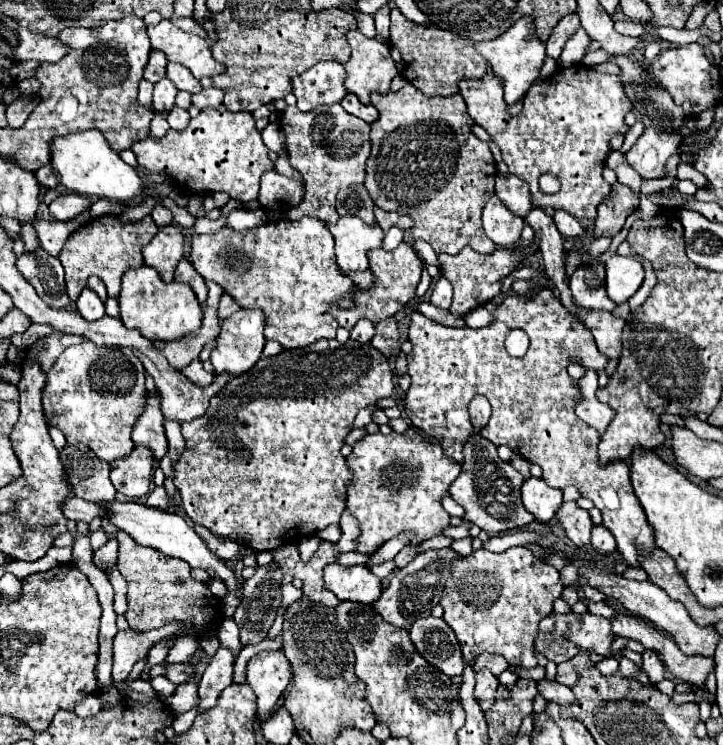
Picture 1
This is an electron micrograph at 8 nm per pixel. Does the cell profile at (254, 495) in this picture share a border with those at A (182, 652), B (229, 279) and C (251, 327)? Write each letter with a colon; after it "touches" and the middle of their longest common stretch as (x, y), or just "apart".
A: apart
B: touches (309, 344)
C: touches (249, 370)

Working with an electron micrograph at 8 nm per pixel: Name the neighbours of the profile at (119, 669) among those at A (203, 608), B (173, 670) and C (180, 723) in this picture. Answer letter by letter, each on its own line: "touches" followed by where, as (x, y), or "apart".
A: touches (164, 626)
B: apart
C: apart

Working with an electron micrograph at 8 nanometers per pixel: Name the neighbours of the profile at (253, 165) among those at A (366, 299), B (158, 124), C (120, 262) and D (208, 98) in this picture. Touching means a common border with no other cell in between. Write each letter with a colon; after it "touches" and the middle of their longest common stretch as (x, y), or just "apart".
A: apart
B: touches (161, 136)
C: apart
D: touches (211, 107)

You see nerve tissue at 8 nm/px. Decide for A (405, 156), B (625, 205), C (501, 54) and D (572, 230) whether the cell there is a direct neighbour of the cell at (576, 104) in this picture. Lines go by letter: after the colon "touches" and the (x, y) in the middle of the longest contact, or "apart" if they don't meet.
A: touches (466, 107)
B: touches (601, 202)
C: touches (502, 86)
D: touches (570, 213)

